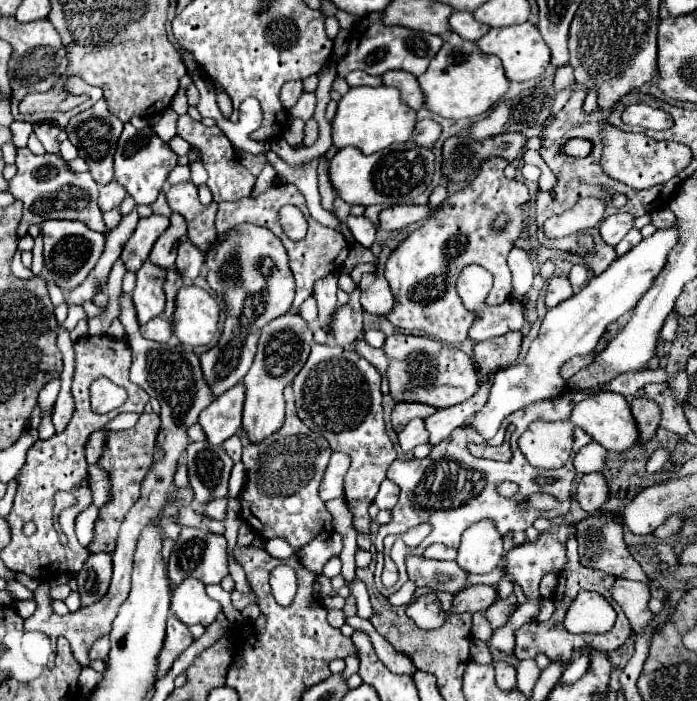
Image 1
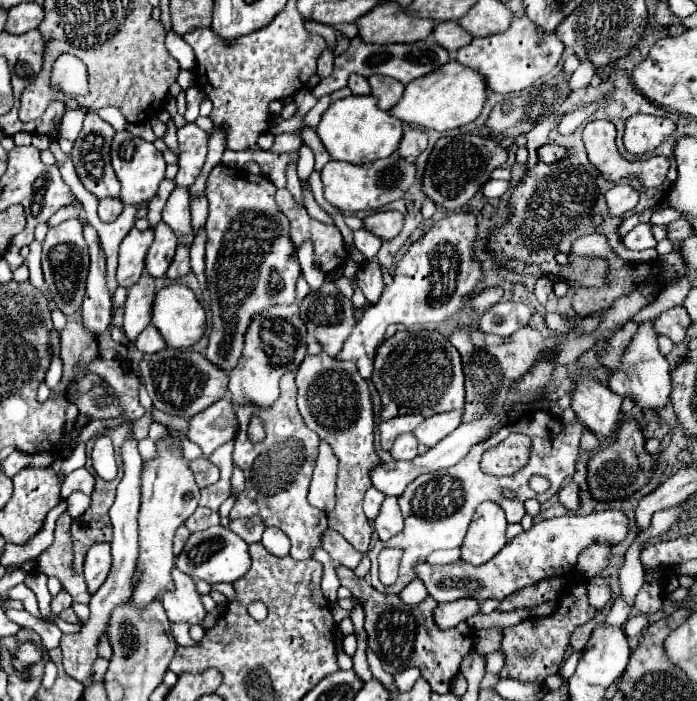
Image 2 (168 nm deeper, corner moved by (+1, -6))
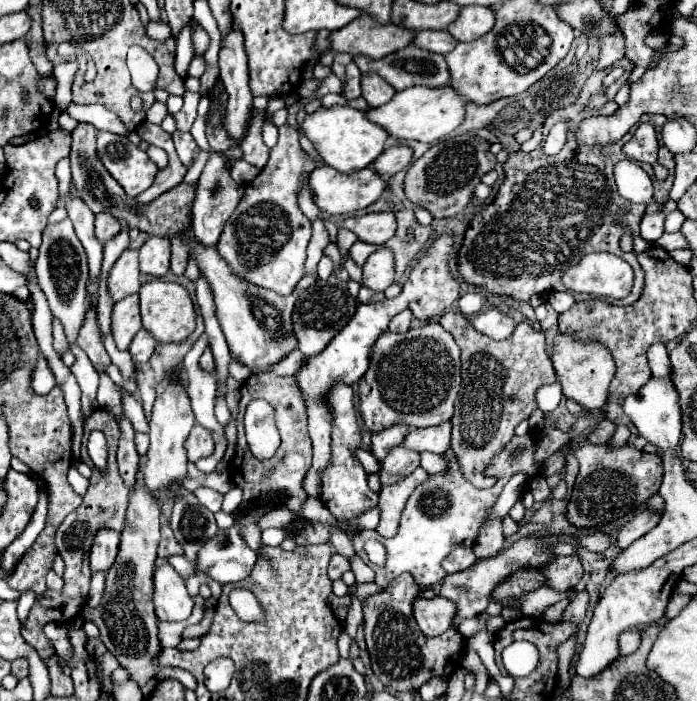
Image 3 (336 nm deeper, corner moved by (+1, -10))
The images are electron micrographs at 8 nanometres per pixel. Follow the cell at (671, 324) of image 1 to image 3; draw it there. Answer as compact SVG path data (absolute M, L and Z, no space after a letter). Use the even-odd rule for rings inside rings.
M656 342L654 346L650 346L648 364L650 364L652 376L668 376L670 374L670 360L668 360L666 344Z

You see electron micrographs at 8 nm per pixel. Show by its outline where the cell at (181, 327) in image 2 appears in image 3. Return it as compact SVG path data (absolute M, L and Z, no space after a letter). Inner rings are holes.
M152 280L140 288L140 308L142 308L142 324L158 342L184 342L196 330L196 310L190 300L190 294L184 286L176 282Z

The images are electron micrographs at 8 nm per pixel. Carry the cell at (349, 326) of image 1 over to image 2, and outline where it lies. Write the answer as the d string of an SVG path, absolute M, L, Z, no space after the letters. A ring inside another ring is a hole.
M324 282L320 290L310 292L306 298L302 298L298 306L300 306L300 318L308 334L316 338L316 342L322 346L322 350L328 356L336 356L338 350L342 350L342 342L350 336L350 330L354 328L354 322L356 322L352 300L340 294L340 290L336 288L336 282Z

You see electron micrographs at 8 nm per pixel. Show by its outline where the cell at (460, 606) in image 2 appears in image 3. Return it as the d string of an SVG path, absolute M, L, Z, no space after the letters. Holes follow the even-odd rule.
M436 596L432 600L418 598L414 602L414 614L416 614L416 622L418 622L420 630L426 636L440 636L448 628L452 628L454 614L458 614L458 610L456 610L454 602L450 602L442 596Z

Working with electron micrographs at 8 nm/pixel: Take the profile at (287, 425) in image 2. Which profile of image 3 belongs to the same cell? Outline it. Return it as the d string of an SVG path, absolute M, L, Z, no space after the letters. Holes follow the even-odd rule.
M264 372L258 376L250 376L242 384L242 398L240 398L240 414L238 414L238 448L236 456L230 462L230 476L236 486L244 492L244 504L254 504L262 496L276 496L276 508L288 508L292 512L300 512L306 502L306 492L302 490L302 480L310 468L312 460L312 444L306 430L306 406L302 402L302 396L298 394L298 382L294 382L294 376L278 376L274 372ZM262 398L270 402L276 410L276 426L282 436L282 444L278 448L278 454L272 460L256 460L250 450L246 448L246 438L242 434L242 418L246 406Z

